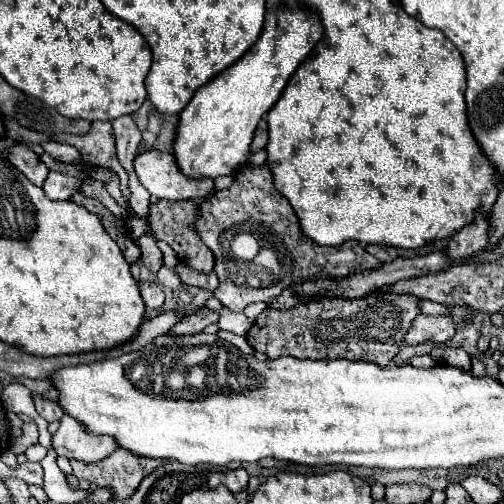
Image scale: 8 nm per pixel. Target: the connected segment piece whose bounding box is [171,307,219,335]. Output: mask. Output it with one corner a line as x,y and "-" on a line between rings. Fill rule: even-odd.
207,307
199,309
199,313
191,315
191,317
185,317
181,323
177,323
173,329
171,329
171,335
197,335
201,333
207,325
211,323
217,323
217,313
209,311

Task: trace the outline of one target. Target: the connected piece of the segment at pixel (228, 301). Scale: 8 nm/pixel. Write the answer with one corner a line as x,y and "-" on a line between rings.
243,165
239,173
235,173
235,181
229,189
215,191
199,205
199,215
193,227
215,255
219,289
215,289
213,295
231,311
243,311
247,305
257,301
267,303
277,299
283,289
307,279
335,281
379,265
379,261
357,241
347,241
339,247
321,247
311,241
301,231
289,201
275,193
267,165

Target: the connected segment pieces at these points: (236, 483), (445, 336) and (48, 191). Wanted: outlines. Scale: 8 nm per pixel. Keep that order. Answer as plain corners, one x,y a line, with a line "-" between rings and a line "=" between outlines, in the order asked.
235,469
227,473
209,473
207,475
207,487
219,487
225,485
229,491
237,493
247,489
247,471
245,469
=
417,315
411,329
405,335
405,341
411,345
437,341
445,343
455,335
455,325
451,315
=
51,171
43,183
43,191
53,201
65,201
79,189
79,185
81,185
81,179

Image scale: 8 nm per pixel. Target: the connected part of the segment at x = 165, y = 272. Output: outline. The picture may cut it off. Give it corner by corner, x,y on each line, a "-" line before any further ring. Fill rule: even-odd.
161,267
159,269
159,273
157,273
157,279
159,279
159,283
163,285
163,287
167,287
167,289
179,289
179,285
181,285
181,281
179,281
179,277
177,277
177,273
175,273
175,269
169,269
169,267

